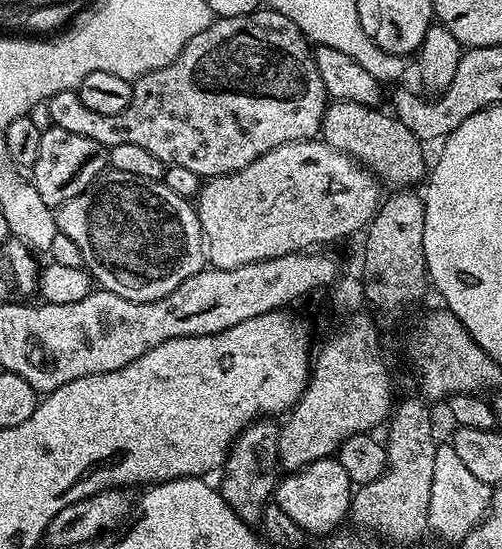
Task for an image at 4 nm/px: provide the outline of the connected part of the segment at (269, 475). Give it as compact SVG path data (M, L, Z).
M258 418L245 427L237 436L236 442L230 446L225 458L223 471L220 473L221 496L239 514L246 524L253 526L261 519L261 511L269 501L274 499L279 479L277 462L277 430L278 425L269 418Z

